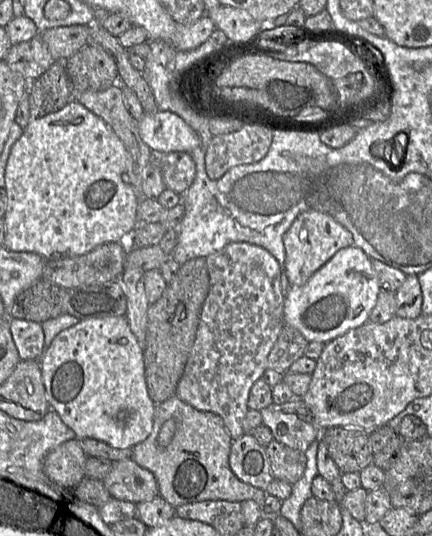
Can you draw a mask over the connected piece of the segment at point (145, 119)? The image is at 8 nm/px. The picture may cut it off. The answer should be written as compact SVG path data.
M170 111L144 113L137 127L141 139L153 153L191 153L201 143L197 132Z

